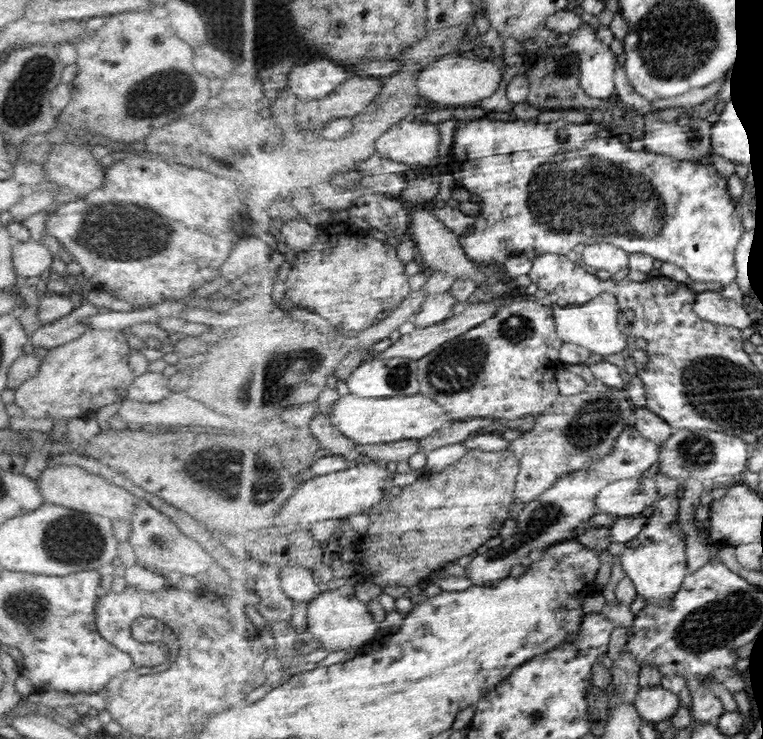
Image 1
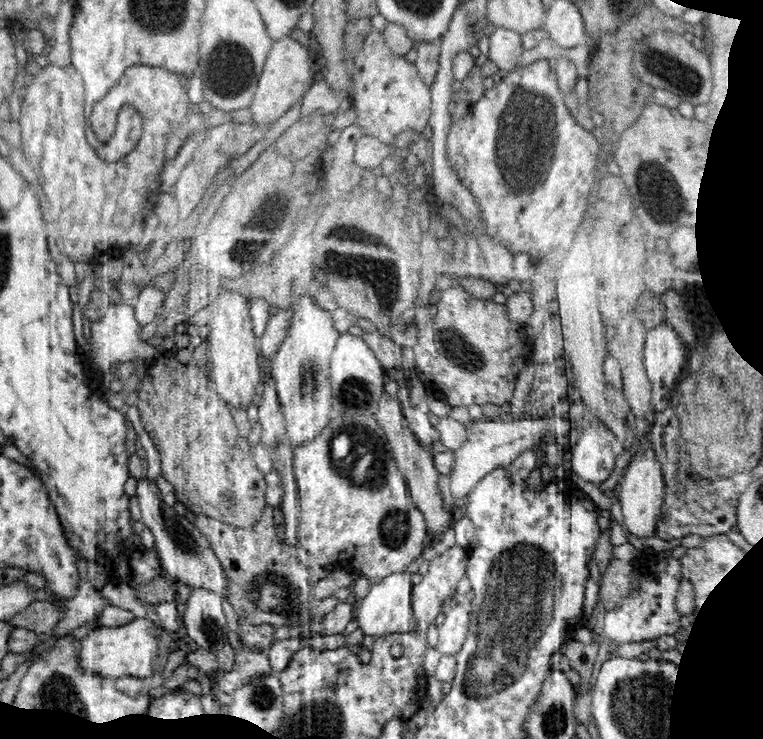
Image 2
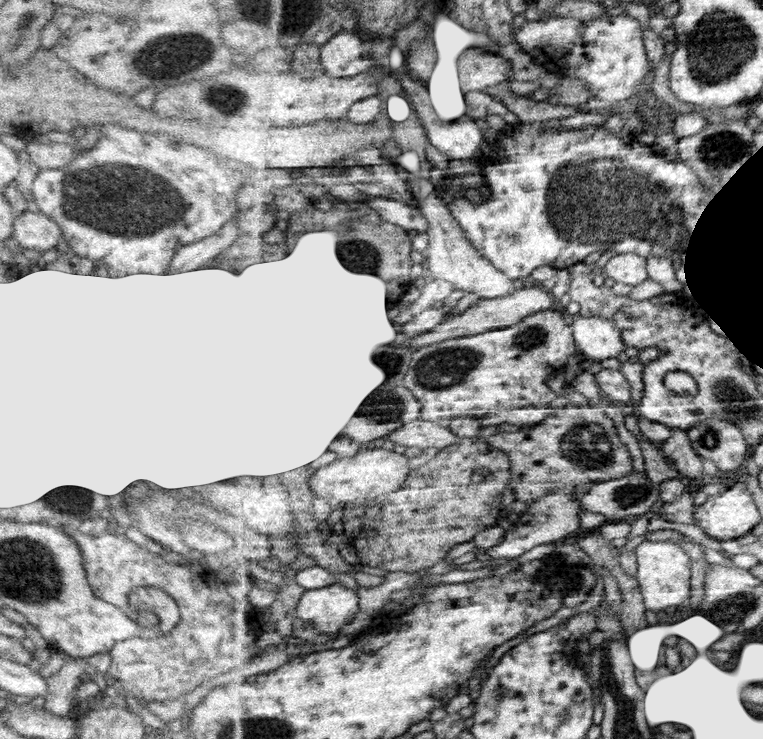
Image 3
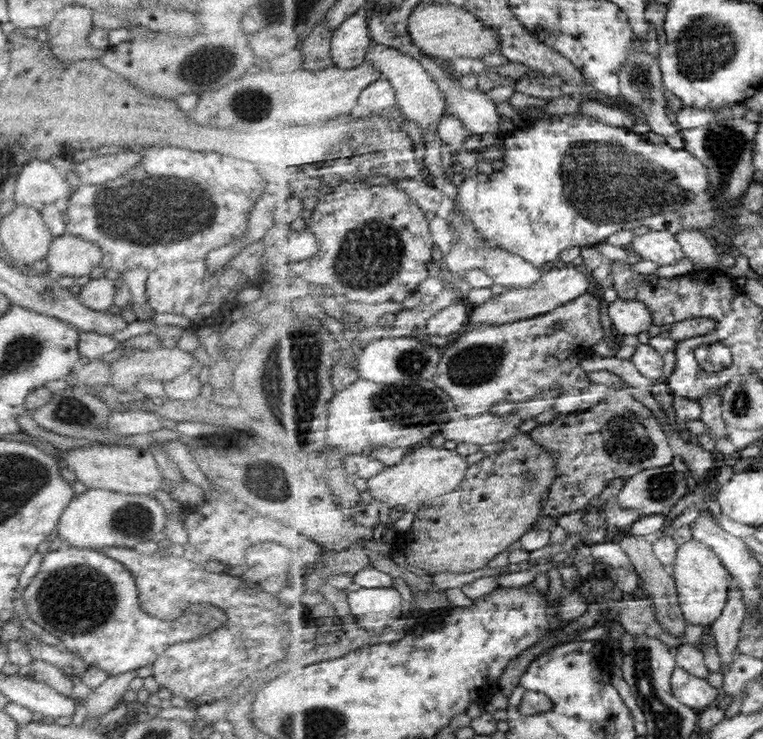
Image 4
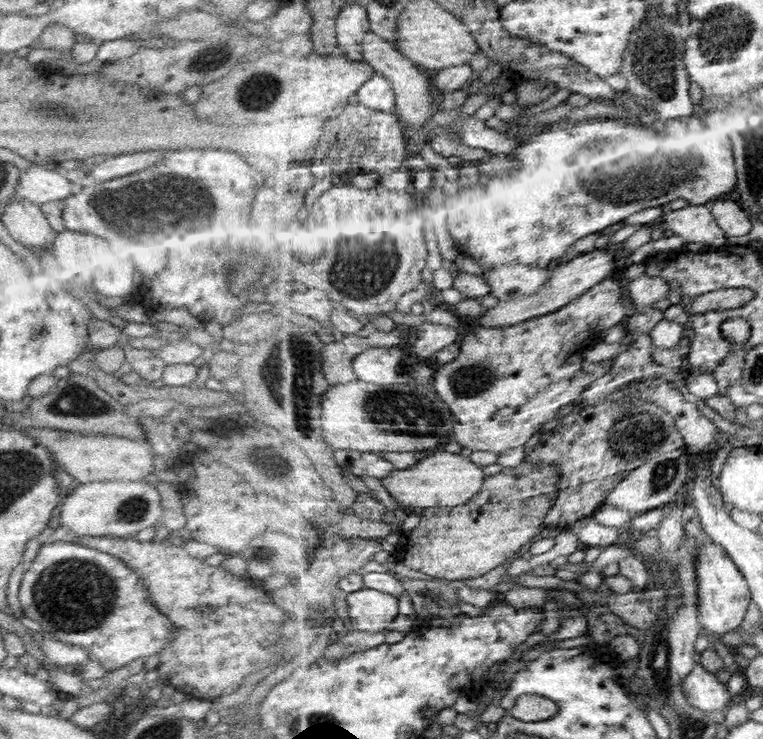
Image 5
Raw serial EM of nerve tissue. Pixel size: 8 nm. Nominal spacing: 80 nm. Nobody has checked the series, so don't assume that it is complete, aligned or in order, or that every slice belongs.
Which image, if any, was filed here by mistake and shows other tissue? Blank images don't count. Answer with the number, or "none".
none

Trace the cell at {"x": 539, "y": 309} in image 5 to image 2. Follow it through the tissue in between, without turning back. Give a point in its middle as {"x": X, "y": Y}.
{"x": 414, "y": 463}

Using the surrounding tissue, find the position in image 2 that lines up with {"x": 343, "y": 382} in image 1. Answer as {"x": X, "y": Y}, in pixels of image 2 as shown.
{"x": 350, "y": 336}

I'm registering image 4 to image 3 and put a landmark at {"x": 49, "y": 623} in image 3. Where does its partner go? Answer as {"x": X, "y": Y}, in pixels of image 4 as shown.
{"x": 89, "y": 646}

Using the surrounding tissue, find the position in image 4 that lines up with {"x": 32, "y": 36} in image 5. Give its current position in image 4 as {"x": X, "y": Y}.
{"x": 47, "y": 15}

